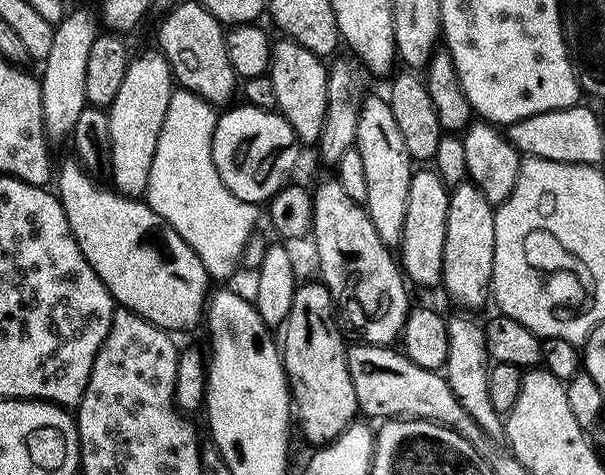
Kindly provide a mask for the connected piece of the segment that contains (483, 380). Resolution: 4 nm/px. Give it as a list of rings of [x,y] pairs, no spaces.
[[[458,314],[450,316],[446,321],[448,326],[448,358],[444,375],[452,394],[456,394],[456,402],[468,410],[470,417],[484,430],[484,434],[491,438],[498,438],[504,432],[504,417],[492,407],[488,395],[488,374],[490,373],[491,359],[486,345],[486,329],[481,323],[473,320],[473,315]]]

